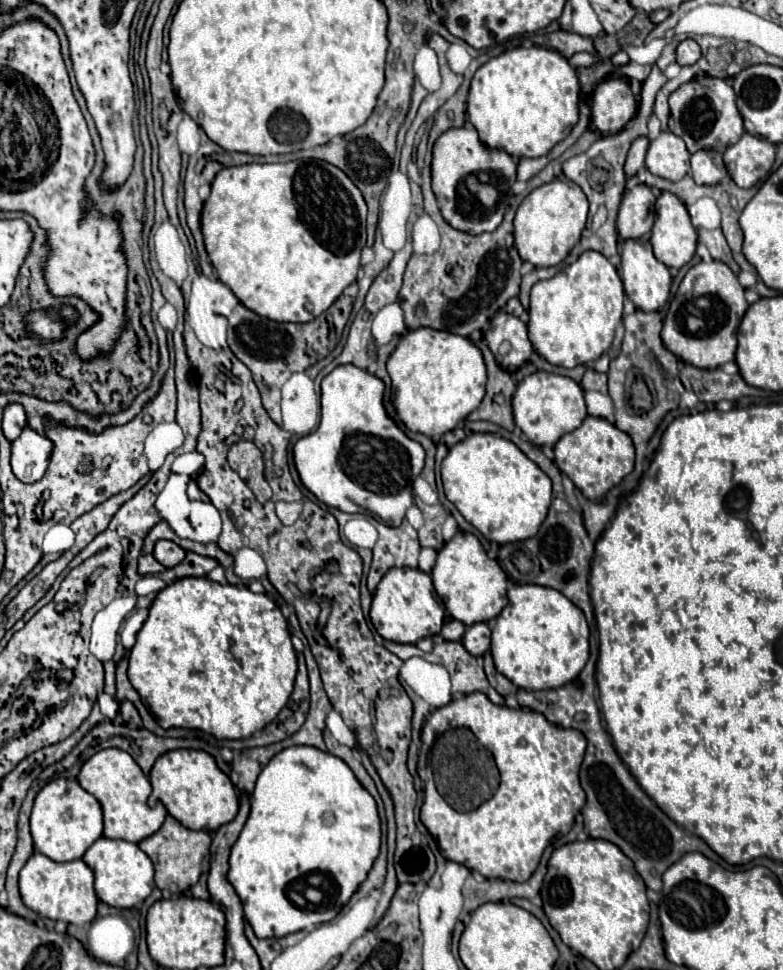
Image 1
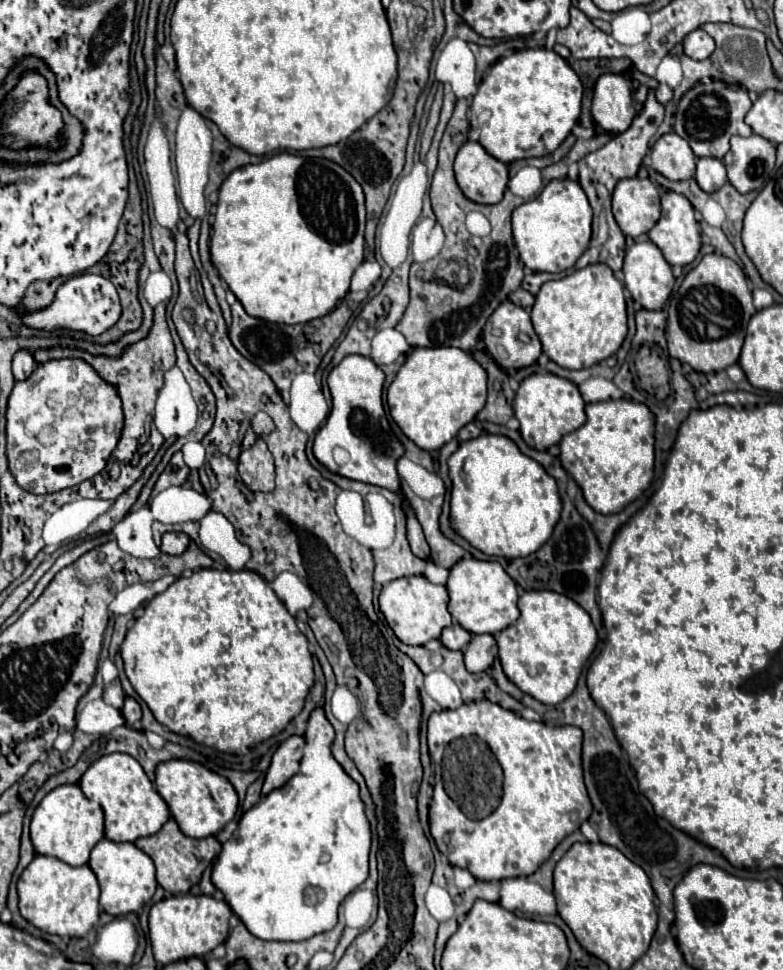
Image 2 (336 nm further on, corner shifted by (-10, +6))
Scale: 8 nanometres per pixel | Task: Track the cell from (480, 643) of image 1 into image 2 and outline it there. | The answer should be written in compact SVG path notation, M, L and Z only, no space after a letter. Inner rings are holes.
M474 634L464 650L464 662L470 672L484 672L498 656L498 646L492 634Z

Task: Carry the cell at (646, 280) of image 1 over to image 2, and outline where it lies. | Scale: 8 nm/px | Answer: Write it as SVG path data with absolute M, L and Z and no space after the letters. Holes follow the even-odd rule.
M646 240L646 242L636 242L626 250L626 258L624 258L624 282L628 292L632 294L632 298L646 310L662 310L666 300L672 294L672 286L674 286L674 274L672 274L672 266L666 262L662 250Z

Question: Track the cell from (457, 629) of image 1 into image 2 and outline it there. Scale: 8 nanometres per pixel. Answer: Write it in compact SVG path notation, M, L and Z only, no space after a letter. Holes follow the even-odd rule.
M454 622L446 630L442 630L442 638L440 640L450 650L464 650L466 644L470 642L470 638L472 638L472 634L468 630L464 630L458 622Z

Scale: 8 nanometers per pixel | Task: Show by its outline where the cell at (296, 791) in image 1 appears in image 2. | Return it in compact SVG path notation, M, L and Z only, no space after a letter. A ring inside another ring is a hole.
M318 708L310 714L306 728L306 746L300 760L302 772L284 786L266 794L238 822L236 832L222 844L222 852L212 868L212 882L224 894L224 900L262 940L306 940L314 934L332 930L338 922L340 902L368 878L368 856L372 844L370 822L360 800L358 784L342 770L332 756L334 728Z

